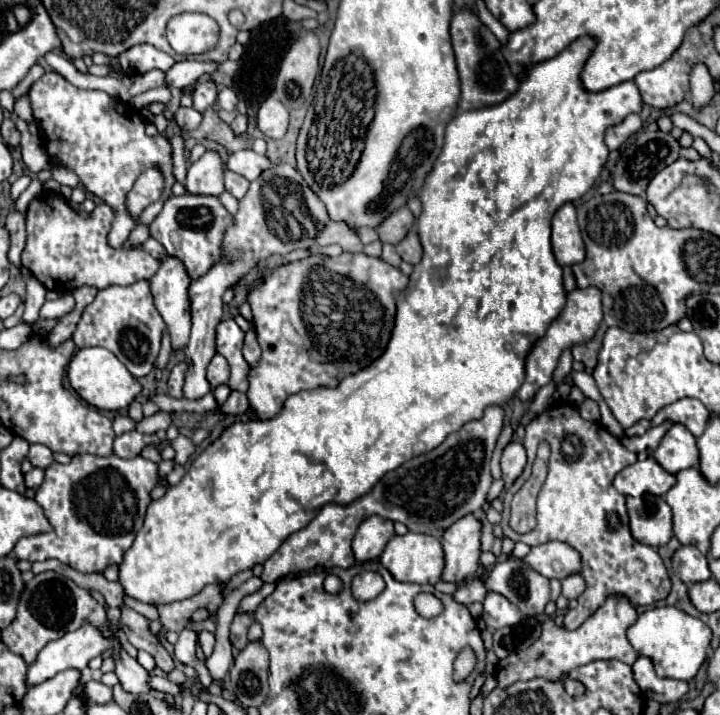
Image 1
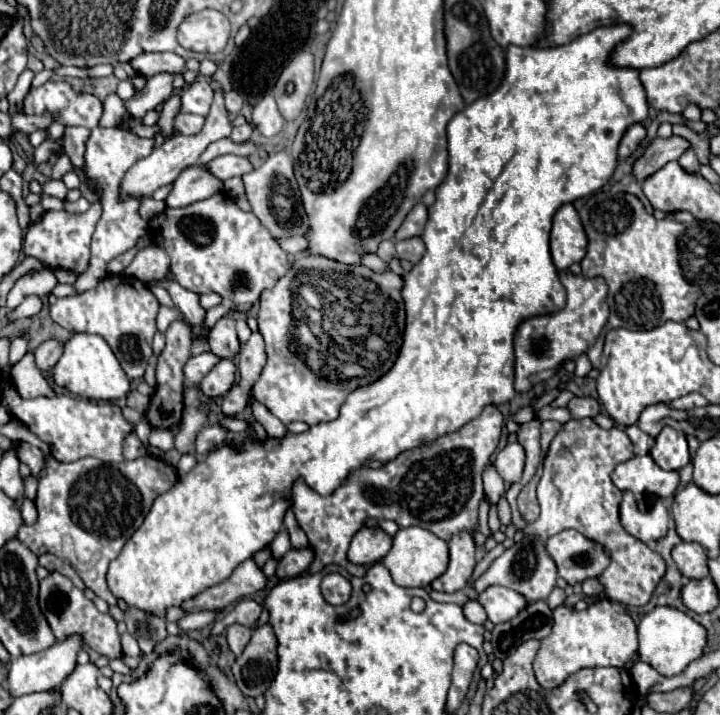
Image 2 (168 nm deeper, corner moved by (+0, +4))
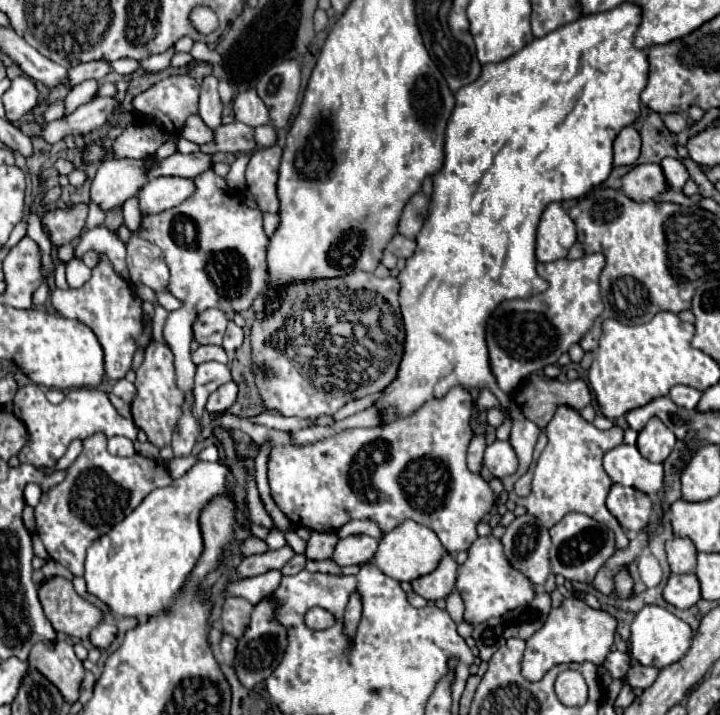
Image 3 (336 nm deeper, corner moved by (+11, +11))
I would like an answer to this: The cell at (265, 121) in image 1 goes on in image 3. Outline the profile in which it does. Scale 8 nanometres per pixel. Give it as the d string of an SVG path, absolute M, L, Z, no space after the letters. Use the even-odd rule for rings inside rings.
M244 90L234 98L234 118L248 126L262 126L268 124L268 108L256 94L256 90Z

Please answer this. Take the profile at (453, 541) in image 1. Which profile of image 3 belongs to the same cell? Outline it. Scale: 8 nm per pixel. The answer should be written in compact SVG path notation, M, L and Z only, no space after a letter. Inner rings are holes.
M446 554L434 572L412 580L412 590L416 594L420 594L422 598L426 598L428 602L446 598L454 590L456 570L458 570L458 564L454 562L454 558L450 554Z

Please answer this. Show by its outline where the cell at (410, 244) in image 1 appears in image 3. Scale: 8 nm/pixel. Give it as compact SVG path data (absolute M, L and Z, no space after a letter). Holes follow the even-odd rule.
M394 234L394 238L388 242L388 250L392 254L396 254L398 258L410 258L414 254L414 250L416 250L416 240Z

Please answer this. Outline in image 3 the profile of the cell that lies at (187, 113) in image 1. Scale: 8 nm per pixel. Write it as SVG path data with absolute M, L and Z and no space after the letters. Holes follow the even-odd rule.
M194 114L194 116L190 116L190 118L186 120L186 126L182 128L180 136L184 136L186 140L190 140L190 142L194 142L194 144L208 144L208 142L214 140L214 130L208 128L208 126L204 124L204 120Z

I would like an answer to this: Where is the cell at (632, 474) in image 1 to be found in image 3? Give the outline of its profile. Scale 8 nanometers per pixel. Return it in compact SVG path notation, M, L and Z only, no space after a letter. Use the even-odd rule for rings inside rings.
M622 444L604 454L604 470L612 482L636 488L652 498L656 498L658 490L664 484L662 464L646 460L636 446L628 444Z

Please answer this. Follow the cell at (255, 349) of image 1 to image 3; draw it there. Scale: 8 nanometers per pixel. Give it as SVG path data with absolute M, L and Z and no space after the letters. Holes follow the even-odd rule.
M228 382L228 384L220 386L218 390L214 390L214 392L210 394L208 404L206 404L206 410L208 410L210 414L220 414L220 412L228 410L228 408L234 404L236 394L238 394L238 388L236 388L234 382Z

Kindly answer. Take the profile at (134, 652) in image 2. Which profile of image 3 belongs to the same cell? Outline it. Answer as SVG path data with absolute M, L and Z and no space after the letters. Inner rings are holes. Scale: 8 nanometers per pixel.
M100 622L96 628L92 628L88 640L96 648L106 648L114 640L114 636L116 636L116 626L110 626L106 622Z

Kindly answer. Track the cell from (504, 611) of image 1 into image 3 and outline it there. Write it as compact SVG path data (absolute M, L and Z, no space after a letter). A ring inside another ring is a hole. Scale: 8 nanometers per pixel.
M478 536L472 546L468 548L466 562L458 568L458 580L456 580L456 592L462 596L466 612L464 620L472 626L482 624L488 618L502 616L504 612L510 612L514 608L520 608L524 604L530 604L536 596L534 584L516 568L510 566L504 546L498 538L490 536Z

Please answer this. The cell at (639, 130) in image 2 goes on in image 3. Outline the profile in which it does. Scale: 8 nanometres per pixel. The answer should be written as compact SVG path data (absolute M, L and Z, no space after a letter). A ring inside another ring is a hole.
M626 126L614 140L614 166L630 166L640 156L640 134L636 128Z

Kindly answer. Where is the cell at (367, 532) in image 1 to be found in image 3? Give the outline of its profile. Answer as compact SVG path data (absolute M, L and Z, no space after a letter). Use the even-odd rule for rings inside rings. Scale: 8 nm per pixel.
M366 534L348 536L336 544L332 560L338 566L350 566L350 564L366 564L370 558L374 558L378 548L378 540Z

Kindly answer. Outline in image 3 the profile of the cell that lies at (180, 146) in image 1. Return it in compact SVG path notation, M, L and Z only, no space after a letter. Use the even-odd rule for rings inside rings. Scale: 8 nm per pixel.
M130 198L124 202L124 224L130 228L130 230L136 230L140 226L140 210L136 208L136 198Z

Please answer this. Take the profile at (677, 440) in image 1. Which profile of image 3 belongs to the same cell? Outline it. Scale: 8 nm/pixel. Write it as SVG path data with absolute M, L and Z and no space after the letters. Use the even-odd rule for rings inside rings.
M652 418L638 432L638 450L650 462L664 462L676 444L676 436L666 428L660 418Z

